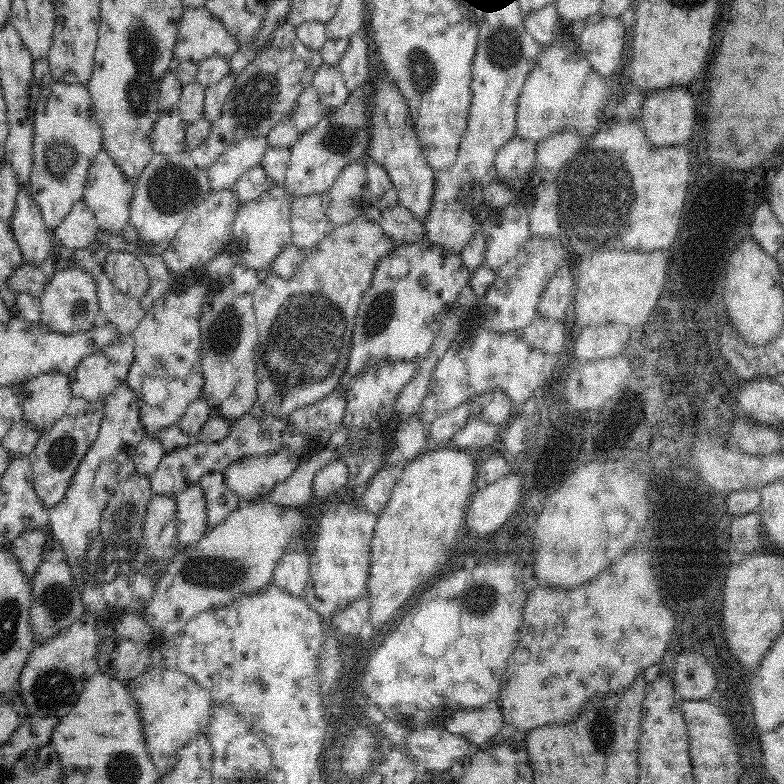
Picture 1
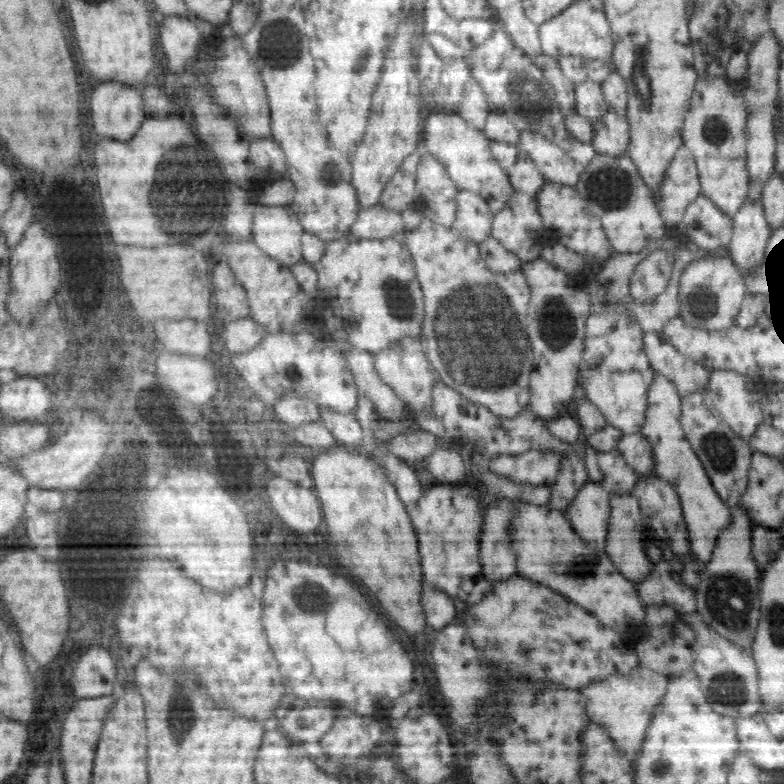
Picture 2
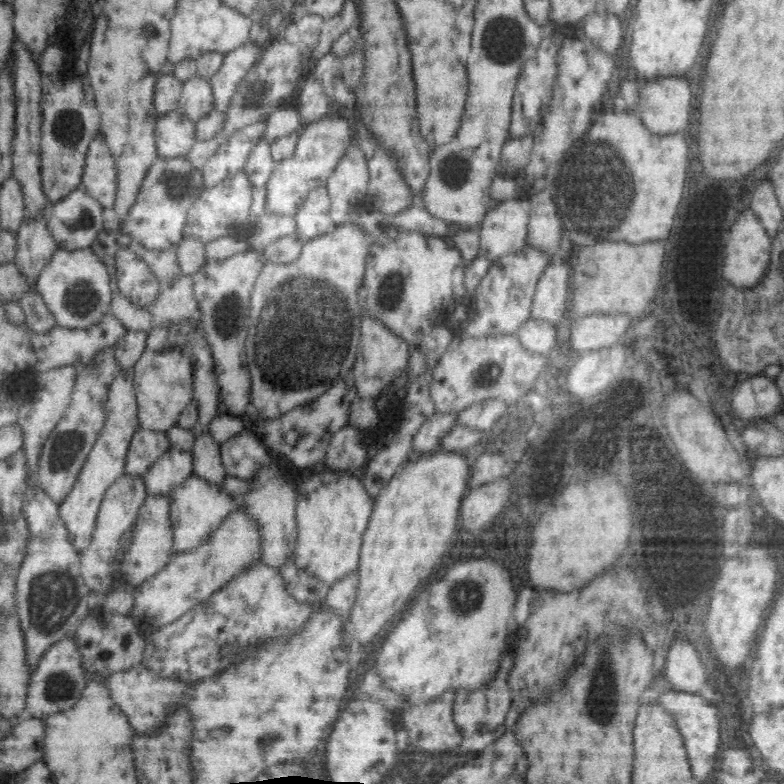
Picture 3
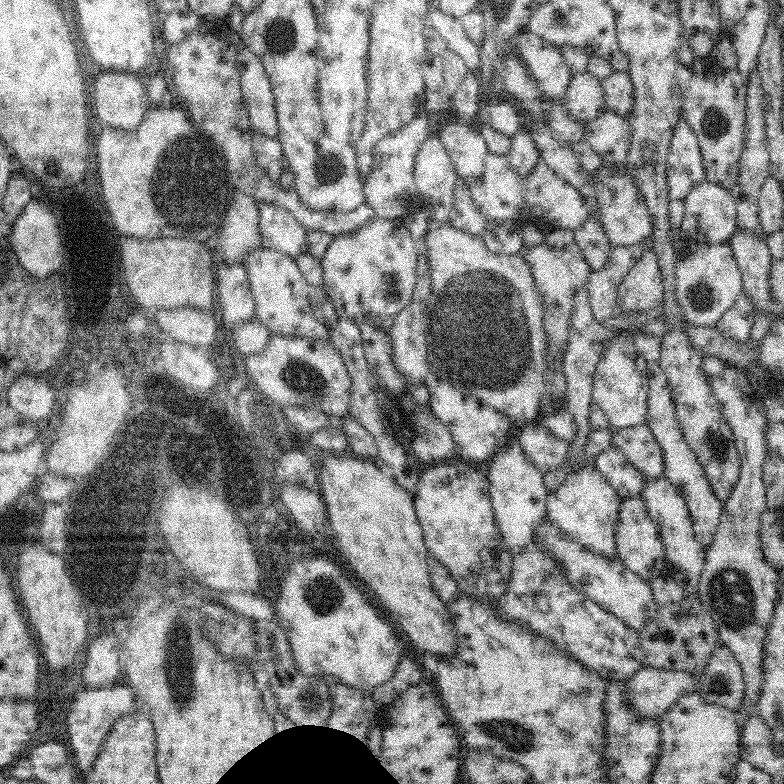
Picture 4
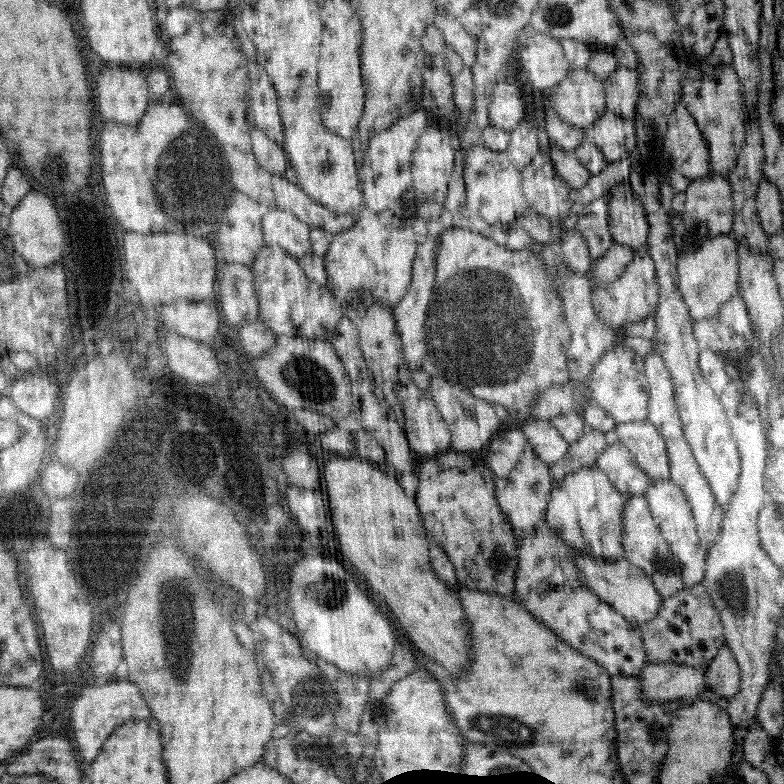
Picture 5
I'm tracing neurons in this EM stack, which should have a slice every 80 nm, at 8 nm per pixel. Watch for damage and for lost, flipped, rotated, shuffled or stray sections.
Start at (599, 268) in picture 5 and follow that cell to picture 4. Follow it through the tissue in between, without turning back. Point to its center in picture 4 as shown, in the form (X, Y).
(603, 287)

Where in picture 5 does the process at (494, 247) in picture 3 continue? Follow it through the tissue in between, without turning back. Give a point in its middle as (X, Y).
(281, 229)

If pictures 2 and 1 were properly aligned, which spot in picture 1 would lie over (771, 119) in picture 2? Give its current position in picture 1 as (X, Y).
(12, 119)

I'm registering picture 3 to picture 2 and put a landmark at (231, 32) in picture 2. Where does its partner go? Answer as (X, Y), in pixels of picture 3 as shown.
(552, 32)

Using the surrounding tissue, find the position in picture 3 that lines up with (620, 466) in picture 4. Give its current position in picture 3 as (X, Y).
(163, 466)

